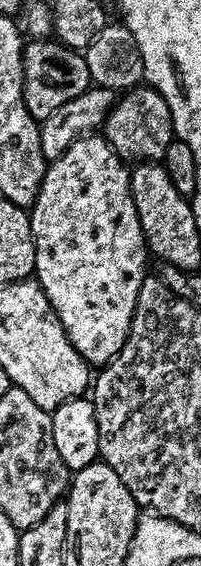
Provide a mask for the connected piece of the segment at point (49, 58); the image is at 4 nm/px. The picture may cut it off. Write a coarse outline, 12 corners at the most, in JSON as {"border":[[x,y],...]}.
{"border":[[48,38],[23,45],[24,104],[39,122],[91,85],[87,60]]}

